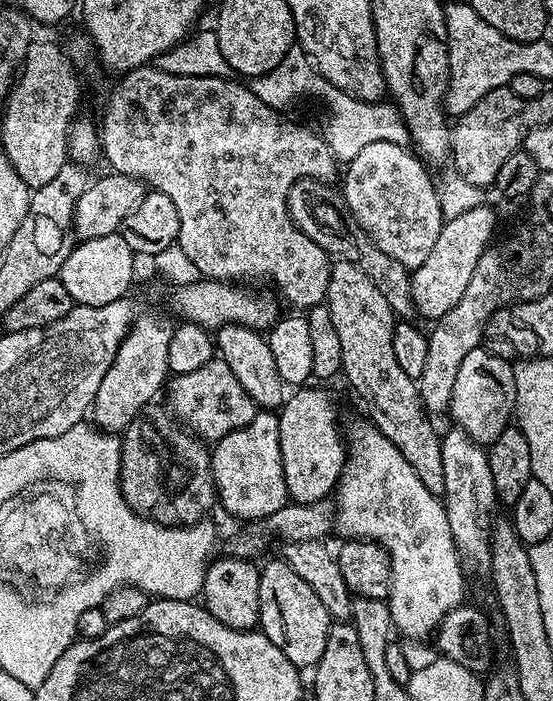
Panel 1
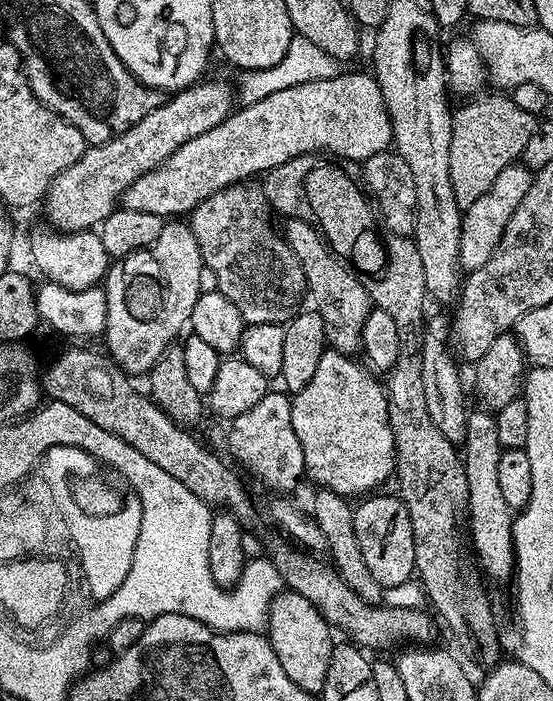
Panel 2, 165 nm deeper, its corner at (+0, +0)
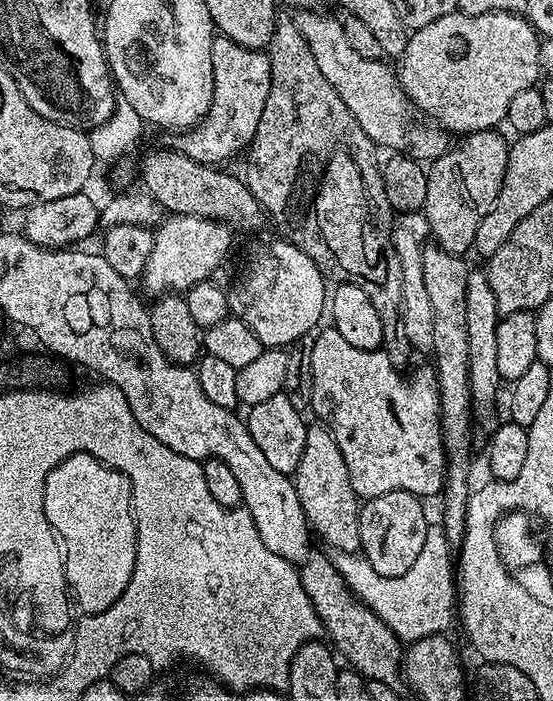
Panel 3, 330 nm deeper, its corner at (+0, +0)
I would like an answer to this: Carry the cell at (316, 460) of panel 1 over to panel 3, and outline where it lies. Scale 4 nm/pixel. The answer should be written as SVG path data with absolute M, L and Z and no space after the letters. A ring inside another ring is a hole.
M324 327L315 333L314 350L310 350L310 367L314 369L314 394L310 412L311 415L316 415L317 421L322 422L324 427L330 430L334 442L338 442L338 450L342 450L342 458L346 458L346 470L350 470L350 486L354 486L356 495L367 498L378 494L390 494L390 490L406 490L421 498L429 498L428 496L434 495L435 492L437 495L444 486L444 443L440 433L440 391L436 385L435 367L420 368L407 380L404 377L405 373L390 362L387 352L358 350L358 346L350 346L350 342L346 342L346 338L342 338L342 334L338 334L336 328Z

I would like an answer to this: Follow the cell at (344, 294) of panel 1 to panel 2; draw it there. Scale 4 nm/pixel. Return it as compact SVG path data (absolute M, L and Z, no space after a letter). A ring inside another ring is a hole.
M289 217L282 227L282 235L290 245L292 252L300 260L302 274L308 283L307 295L313 300L314 310L326 326L328 348L345 354L361 351L362 326L373 310L366 286L358 282L356 272L341 262L321 239L320 234L306 222Z

